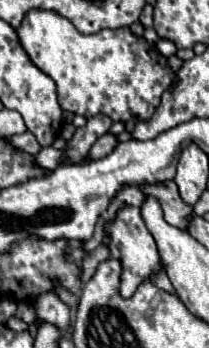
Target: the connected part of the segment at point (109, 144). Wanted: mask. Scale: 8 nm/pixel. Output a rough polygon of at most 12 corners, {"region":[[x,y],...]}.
{"region":[[105,133],[95,141],[89,157],[101,159],[115,149],[115,135]]}

